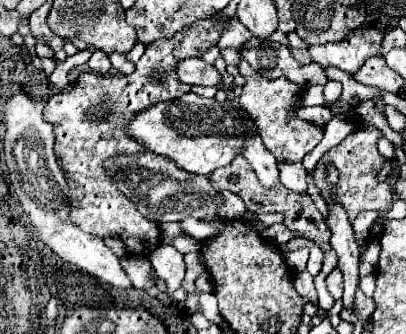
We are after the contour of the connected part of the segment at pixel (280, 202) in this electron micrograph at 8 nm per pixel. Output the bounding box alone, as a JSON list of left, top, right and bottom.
[210,156,330,250]

